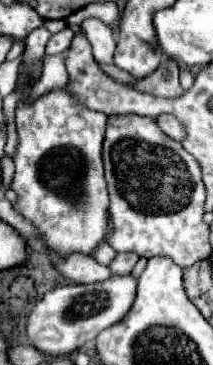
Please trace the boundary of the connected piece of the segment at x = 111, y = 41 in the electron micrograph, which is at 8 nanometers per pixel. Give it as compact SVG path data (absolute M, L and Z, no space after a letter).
M86 19L82 23L82 29L86 33L86 39L92 45L94 59L98 63L112 65L112 53L114 53L114 47L116 47L116 39L114 39L110 27L104 25L100 19Z

